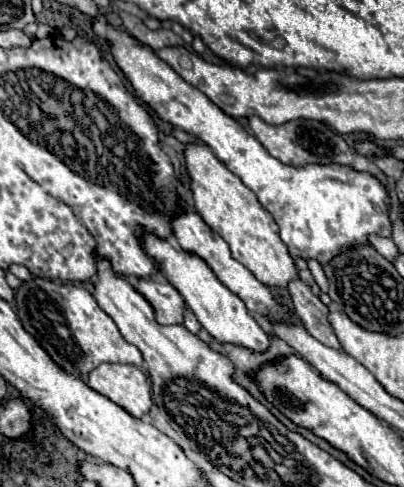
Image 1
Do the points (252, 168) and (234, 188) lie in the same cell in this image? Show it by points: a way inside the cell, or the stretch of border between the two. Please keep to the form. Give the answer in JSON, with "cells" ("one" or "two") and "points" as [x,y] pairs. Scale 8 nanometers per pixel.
{"cells":"two","points":[[201,144],[209,146],[213,154],[233,174],[239,176],[247,188],[255,192],[263,208],[271,213],[273,220],[277,223]]}

